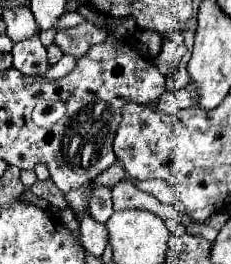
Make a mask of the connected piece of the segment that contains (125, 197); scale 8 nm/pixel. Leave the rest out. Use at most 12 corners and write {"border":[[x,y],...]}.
{"border":[[133,183],[113,187],[113,209],[143,209],[163,219],[173,209]]}

